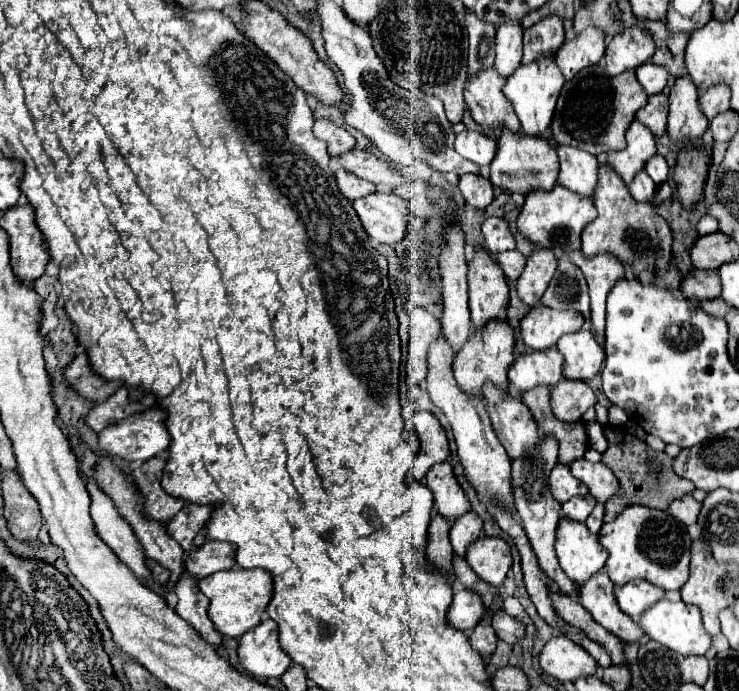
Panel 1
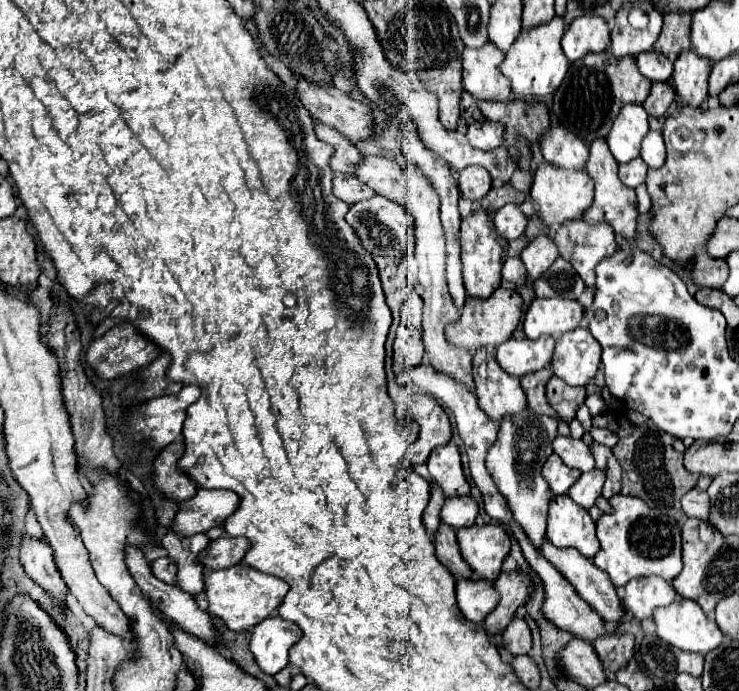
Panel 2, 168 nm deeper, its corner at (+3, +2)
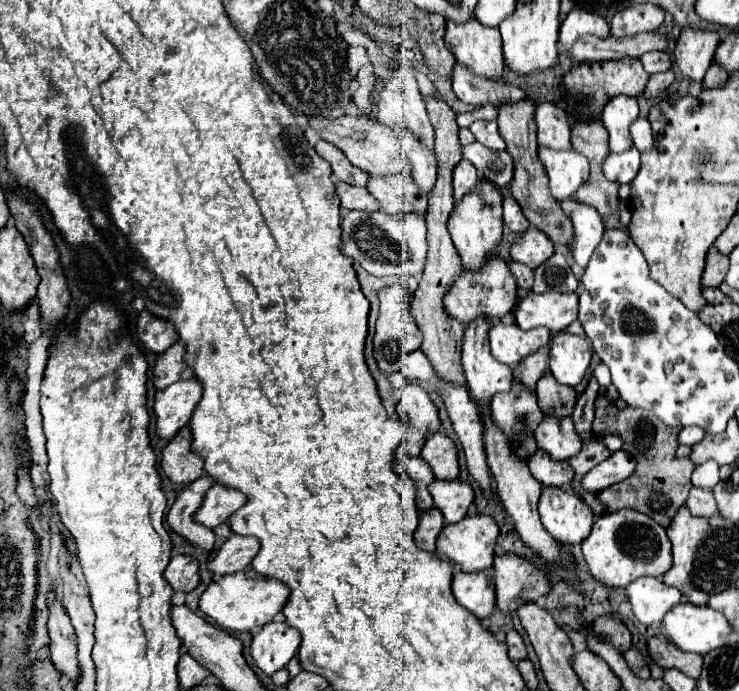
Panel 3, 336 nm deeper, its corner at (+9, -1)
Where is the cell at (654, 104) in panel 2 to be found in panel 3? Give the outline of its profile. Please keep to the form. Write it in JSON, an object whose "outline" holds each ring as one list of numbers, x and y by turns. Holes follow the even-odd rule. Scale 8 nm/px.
{"outline":[[672,70,662,72,662,74,652,74,652,76,650,76,650,82,648,82,646,90,644,90,644,96,646,96,648,100,658,98,658,94,664,92,672,82,674,82,674,72,672,72]]}

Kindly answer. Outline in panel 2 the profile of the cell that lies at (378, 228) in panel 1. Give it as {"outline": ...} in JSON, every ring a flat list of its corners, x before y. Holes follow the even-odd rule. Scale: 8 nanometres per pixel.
{"outline":[[372,197,368,201,360,201,350,207,346,221,354,227,358,239,362,241,362,247,370,255,382,255,382,257,408,257,412,255,412,237,410,229,414,229,414,219,410,217,410,211,404,205,398,205,394,201,388,201,386,197]]}

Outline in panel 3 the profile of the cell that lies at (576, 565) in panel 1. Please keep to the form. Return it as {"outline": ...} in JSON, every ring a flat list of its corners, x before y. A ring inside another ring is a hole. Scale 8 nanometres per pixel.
{"outline":[[544,488,538,512,542,526,560,544,582,544,590,536,594,514,590,506,580,496,572,496,568,488]]}

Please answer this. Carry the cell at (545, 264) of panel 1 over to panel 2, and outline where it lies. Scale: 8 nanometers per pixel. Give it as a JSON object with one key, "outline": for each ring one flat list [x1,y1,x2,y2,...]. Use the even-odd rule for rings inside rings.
{"outline":[[538,235,534,237,520,253,522,263,528,269,528,277,530,281,536,281,558,257,558,247,554,245,554,241,548,235]]}

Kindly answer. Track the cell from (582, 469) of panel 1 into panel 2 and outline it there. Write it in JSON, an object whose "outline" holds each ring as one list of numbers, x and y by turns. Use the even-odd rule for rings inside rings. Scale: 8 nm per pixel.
{"outline":[[556,437,554,439,554,453,560,455,564,465,576,467,580,471,592,471,594,469,594,457,590,453,590,447,582,439,574,437]]}

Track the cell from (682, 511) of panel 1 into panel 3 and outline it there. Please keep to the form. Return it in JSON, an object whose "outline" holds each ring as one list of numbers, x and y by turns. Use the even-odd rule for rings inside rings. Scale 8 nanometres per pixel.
{"outline":[[692,488,686,500,686,508,690,510,692,516,702,516,710,518,716,516,716,500,712,496,712,490,702,490,702,488]]}

